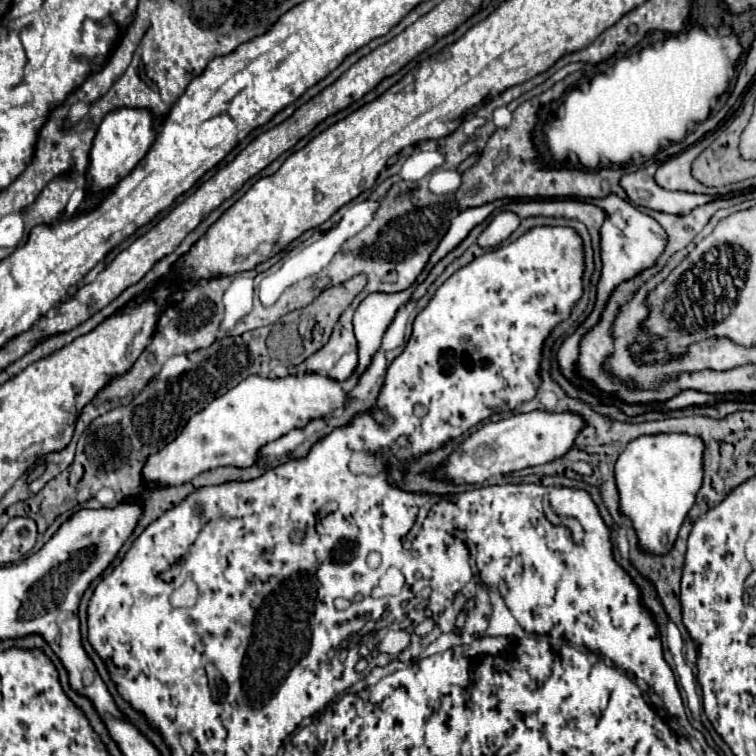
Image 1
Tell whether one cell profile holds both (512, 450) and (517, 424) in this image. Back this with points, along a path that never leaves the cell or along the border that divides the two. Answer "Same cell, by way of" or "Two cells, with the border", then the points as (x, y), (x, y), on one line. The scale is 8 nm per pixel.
Same cell, by way of (518, 437)

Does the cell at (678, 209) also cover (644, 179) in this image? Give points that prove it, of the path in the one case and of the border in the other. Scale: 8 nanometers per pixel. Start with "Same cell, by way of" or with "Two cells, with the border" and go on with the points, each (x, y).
Same cell, by way of (661, 196)

